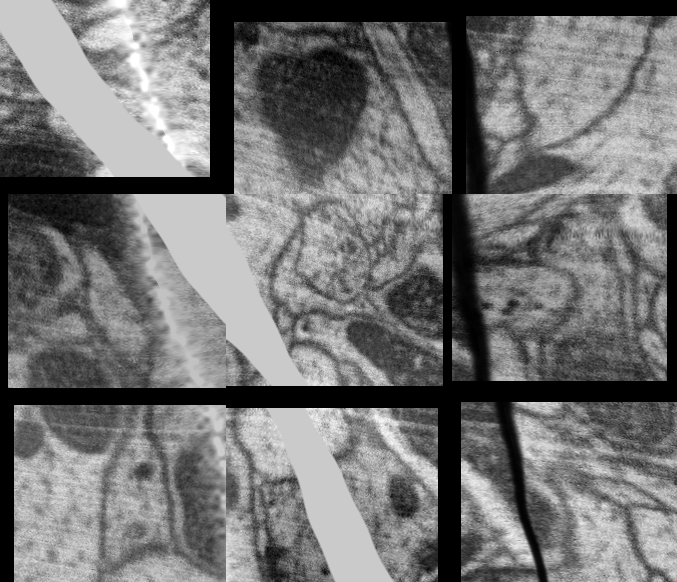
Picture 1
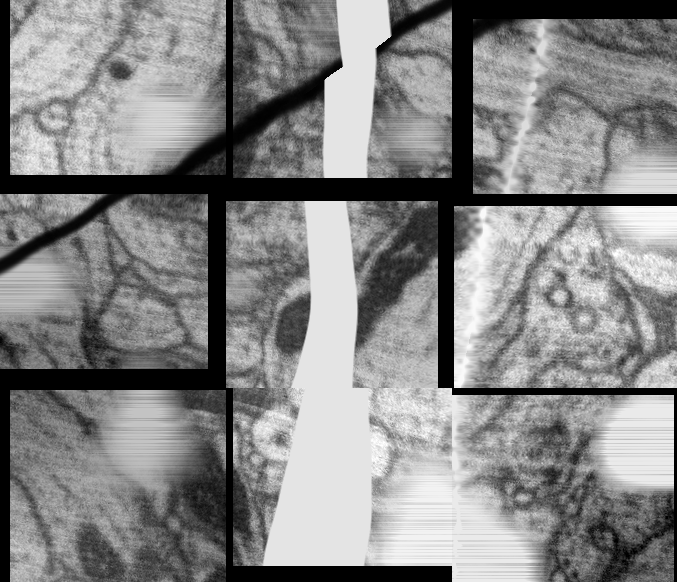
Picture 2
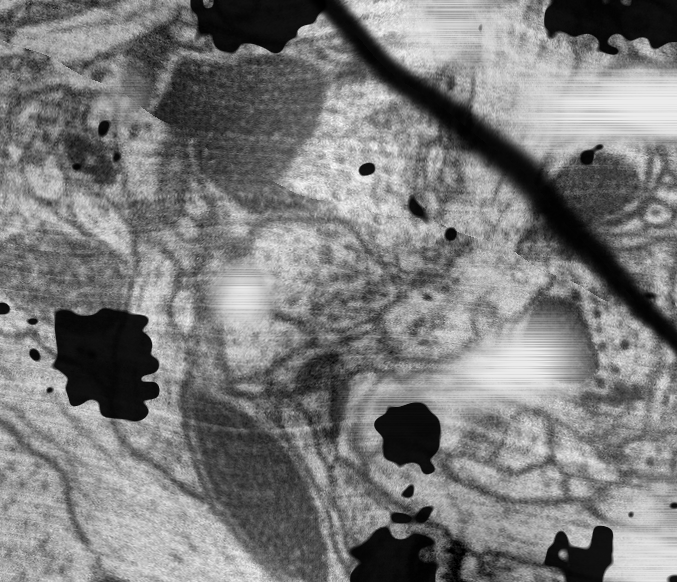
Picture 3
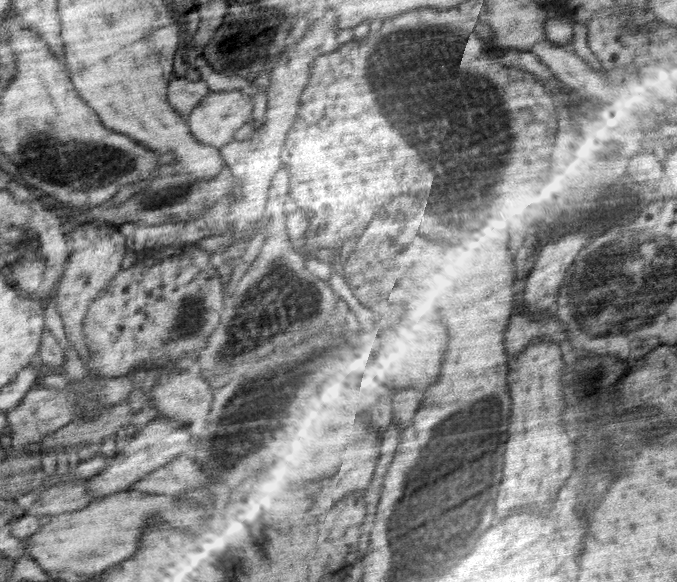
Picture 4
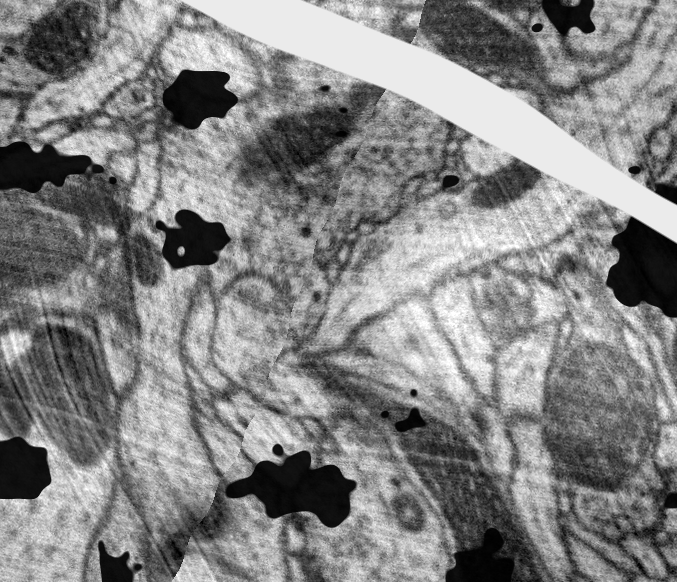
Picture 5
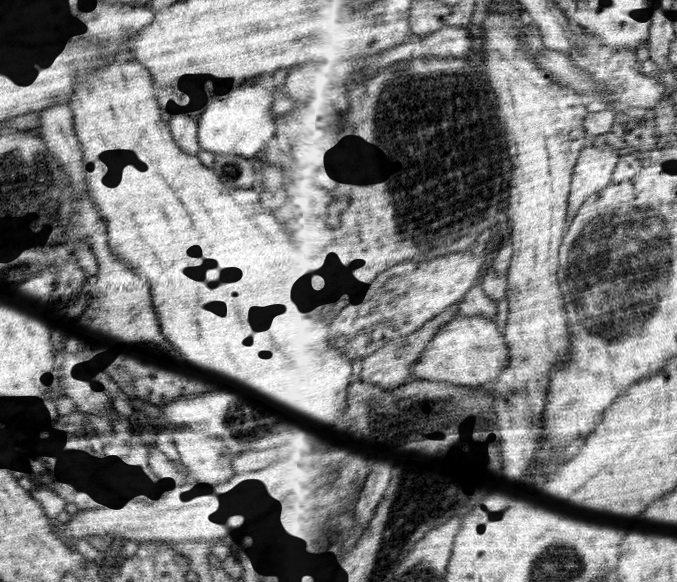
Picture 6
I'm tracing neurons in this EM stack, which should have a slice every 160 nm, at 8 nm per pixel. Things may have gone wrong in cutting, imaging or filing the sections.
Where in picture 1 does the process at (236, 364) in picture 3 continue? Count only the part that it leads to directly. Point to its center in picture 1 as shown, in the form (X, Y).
(290, 288)

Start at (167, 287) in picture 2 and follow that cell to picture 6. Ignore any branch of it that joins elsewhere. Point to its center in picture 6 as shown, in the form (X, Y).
(474, 304)

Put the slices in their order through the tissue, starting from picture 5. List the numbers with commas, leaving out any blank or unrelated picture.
5, 1, 4, 3, 6, 2

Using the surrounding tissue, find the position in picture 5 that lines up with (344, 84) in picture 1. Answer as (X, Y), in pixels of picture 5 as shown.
(288, 147)

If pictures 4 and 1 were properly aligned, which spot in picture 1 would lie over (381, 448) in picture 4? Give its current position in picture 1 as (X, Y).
(264, 418)

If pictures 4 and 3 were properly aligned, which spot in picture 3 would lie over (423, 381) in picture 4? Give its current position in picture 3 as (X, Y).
(256, 364)

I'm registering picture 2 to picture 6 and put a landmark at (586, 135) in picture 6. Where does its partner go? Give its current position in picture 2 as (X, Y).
(62, 141)

